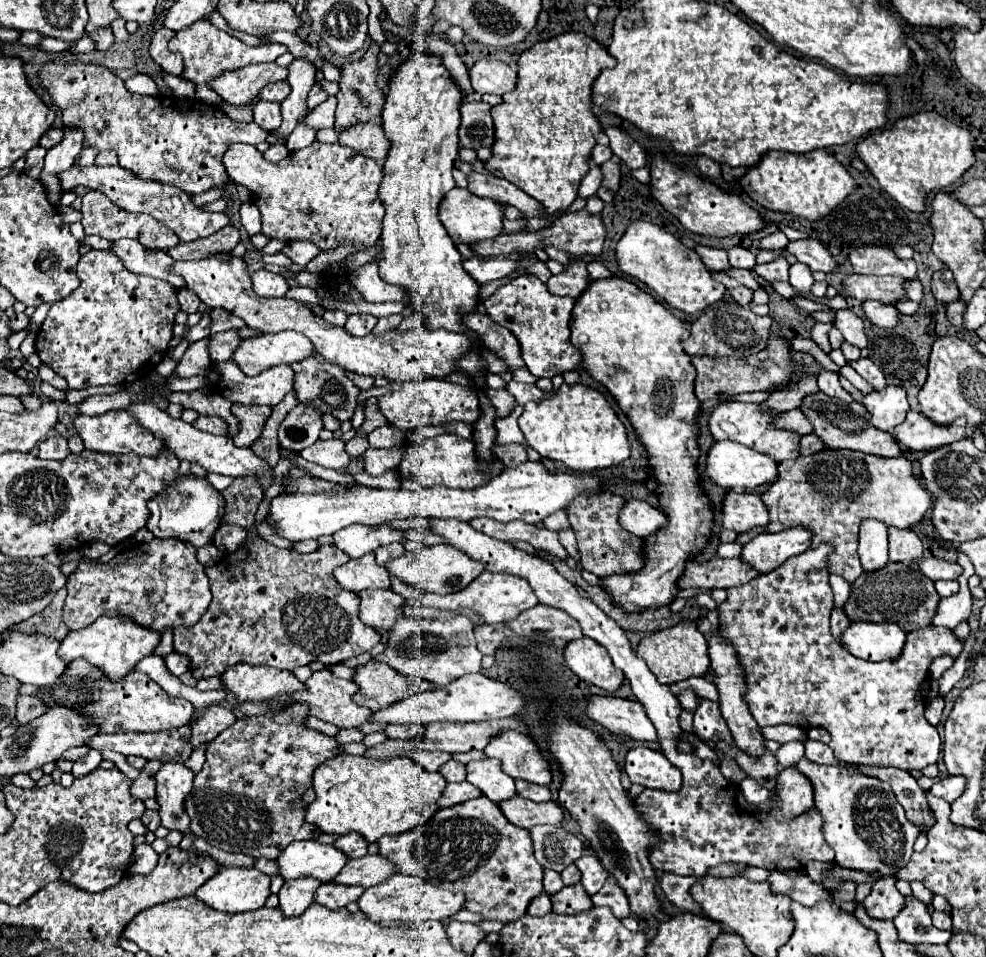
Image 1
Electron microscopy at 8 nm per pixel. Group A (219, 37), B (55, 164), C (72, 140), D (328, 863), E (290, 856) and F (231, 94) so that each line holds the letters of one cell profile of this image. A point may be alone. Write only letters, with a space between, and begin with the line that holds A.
A
B C
D E
F

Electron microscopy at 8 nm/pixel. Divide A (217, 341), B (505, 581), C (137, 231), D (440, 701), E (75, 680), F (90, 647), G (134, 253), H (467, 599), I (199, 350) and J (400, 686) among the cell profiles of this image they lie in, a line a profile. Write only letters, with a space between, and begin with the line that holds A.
A
B H
C
D
E
F
G
I
J

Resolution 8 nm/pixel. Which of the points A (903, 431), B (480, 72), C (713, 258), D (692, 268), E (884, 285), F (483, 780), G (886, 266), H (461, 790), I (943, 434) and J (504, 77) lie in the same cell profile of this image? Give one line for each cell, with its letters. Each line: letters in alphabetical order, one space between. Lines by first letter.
A I
B J
C
D
E
F
G
H

